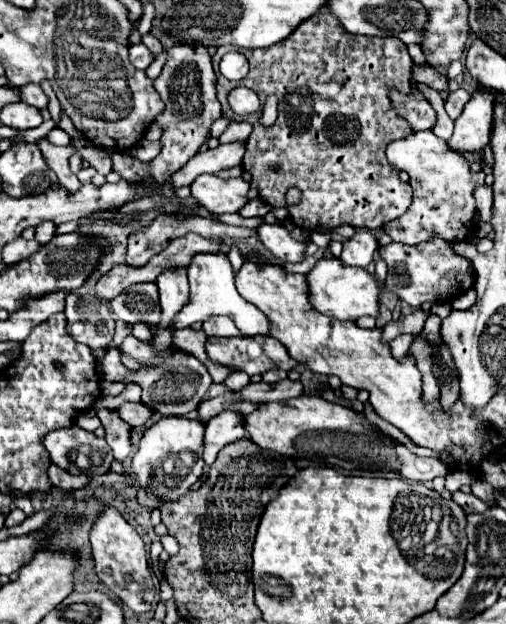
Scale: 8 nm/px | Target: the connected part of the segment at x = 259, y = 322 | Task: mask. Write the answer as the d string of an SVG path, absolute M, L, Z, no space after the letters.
M198 253L192 257L192 263L188 265L188 281L190 281L190 301L184 305L184 309L176 315L172 321L172 327L184 329L190 327L192 323L200 321L204 323L210 317L226 315L230 317L236 327L242 331L244 337L254 337L254 335L268 335L268 319L260 309L256 309L252 303L240 297L234 285L234 271L224 253Z

